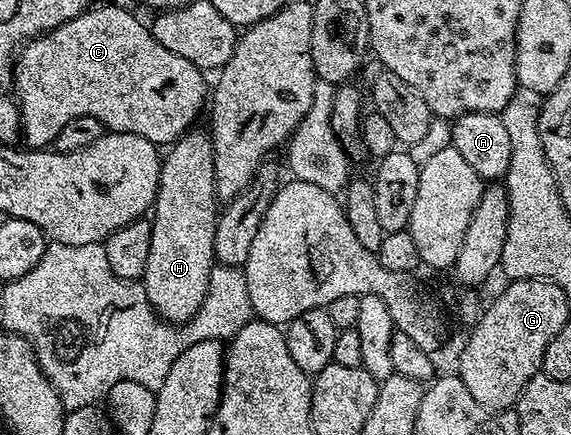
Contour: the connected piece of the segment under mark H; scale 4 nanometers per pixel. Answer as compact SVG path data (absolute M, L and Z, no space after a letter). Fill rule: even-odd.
M191 129L165 152L162 172L158 178L158 196L152 208L152 253L148 253L148 269L144 269L141 284L146 288L148 301L154 311L166 322L175 325L187 323L206 299L210 284L210 270L215 267L214 238L220 214L220 200L216 193L214 176L214 145L205 130Z

